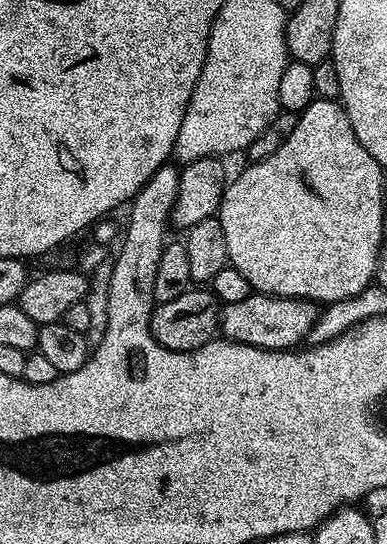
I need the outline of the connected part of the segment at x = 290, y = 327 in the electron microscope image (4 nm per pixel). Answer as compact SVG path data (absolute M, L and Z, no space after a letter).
M251 292L248 300L221 307L220 334L227 342L248 344L261 350L289 350L307 339L319 311L319 307L306 298L277 298Z

